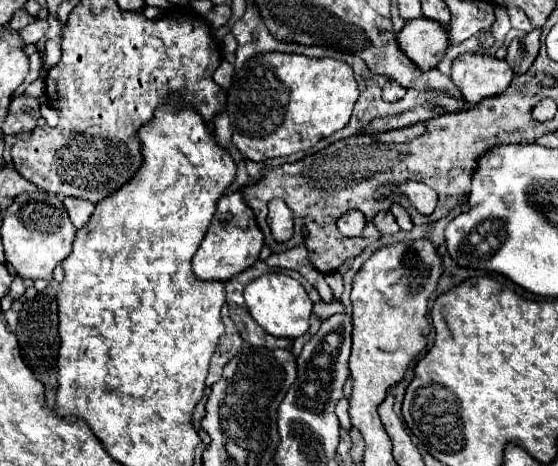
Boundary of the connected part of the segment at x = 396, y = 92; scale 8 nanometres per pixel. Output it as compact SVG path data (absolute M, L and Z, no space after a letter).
M393 81L385 83L385 87L383 87L383 101L393 103L393 101L403 99L403 95L405 95L405 89L399 83L393 83Z

